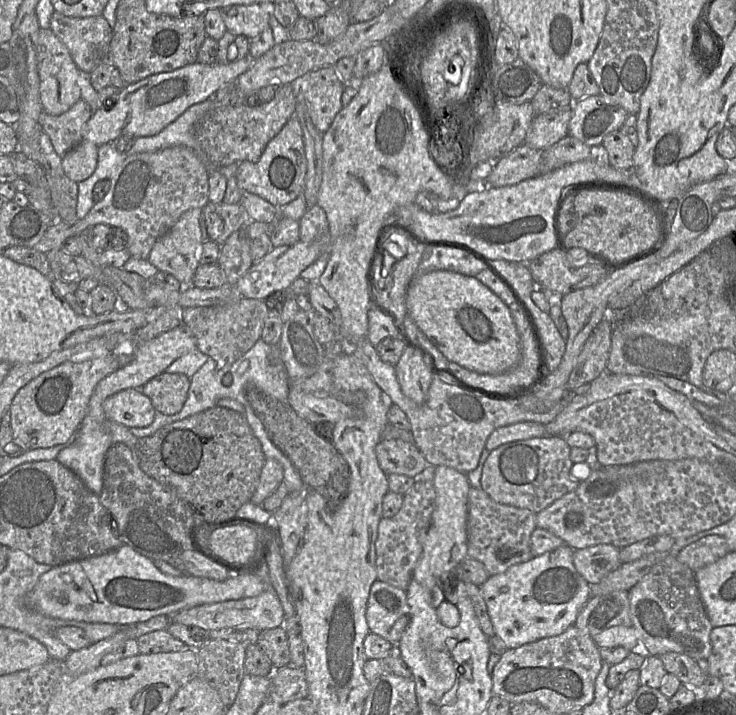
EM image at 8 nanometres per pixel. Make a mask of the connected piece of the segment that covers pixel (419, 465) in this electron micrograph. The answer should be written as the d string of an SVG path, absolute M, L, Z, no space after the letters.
M381 440L375 449L380 468L387 474L415 478L429 464L414 443Z

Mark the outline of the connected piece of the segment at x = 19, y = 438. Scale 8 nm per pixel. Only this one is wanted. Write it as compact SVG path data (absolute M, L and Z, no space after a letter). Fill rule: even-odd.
M112 352L105 357L79 363L64 362L31 380L17 393L7 413L16 442L24 452L67 443L85 418L97 384L121 367Z

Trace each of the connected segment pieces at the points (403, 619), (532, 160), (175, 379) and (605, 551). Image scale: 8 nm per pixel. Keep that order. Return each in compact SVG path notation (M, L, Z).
M377 579L371 586L366 619L370 632L397 645L410 620L406 592Z
M523 143L510 153L496 160L485 185L503 187L540 175L540 164L543 150L535 149Z
M163 372L148 381L141 391L151 399L156 411L179 413L187 401L191 379L184 374Z
M611 544L576 549L573 563L578 573L592 586L601 582L620 565L620 549Z

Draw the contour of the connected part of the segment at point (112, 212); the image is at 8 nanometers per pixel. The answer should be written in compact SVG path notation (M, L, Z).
M185 146L131 155L110 181L109 192L103 200L95 203L85 218L53 221L34 249L46 254L61 248L68 238L85 233L97 224L106 224L127 233L131 257L148 260L156 241L175 225L184 212L193 208L203 209L209 203L209 174L195 152Z

